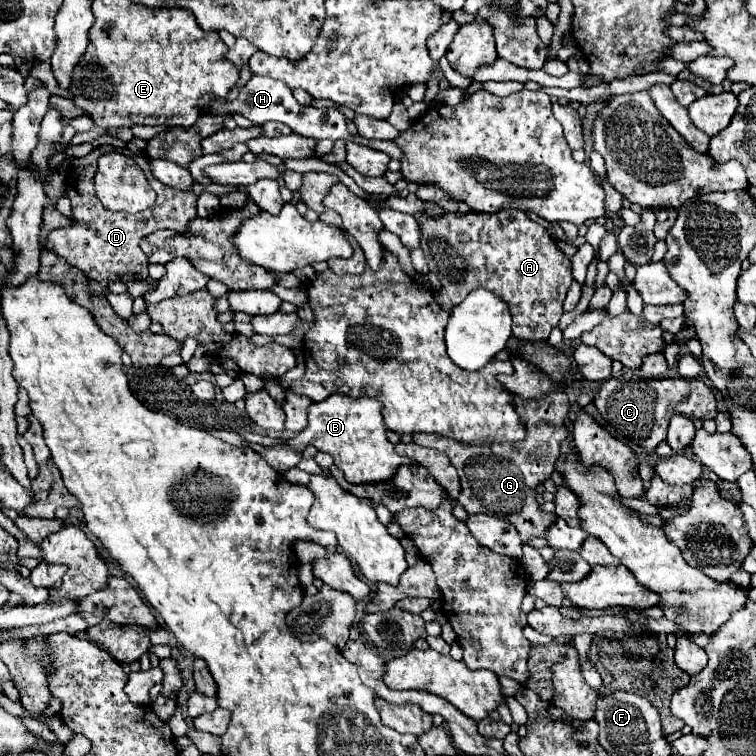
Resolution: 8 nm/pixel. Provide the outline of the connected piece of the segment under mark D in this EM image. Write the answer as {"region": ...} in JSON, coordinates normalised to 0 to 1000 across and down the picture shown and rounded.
{"region":[[[126,196],[123,201],[99,209],[97,222],[86,233],[86,246],[89,246],[89,259],[94,265],[94,283],[102,291],[102,296],[91,302],[78,302],[70,304],[62,315],[60,328],[70,331],[75,339],[86,341],[94,352],[104,354],[115,368],[128,370],[134,376],[142,376],[144,370],[157,370],[157,373],[171,373],[171,370],[192,370],[194,362],[194,341],[189,331],[184,328],[184,320],[189,312],[213,304],[213,302],[226,302],[231,307],[245,307],[247,294],[261,286],[258,270],[261,270],[261,257],[239,254],[231,249],[224,249],[213,243],[205,233],[200,233],[200,246],[208,254],[208,267],[202,275],[194,275],[192,280],[181,283],[168,283],[168,280],[144,280],[142,275],[134,275],[134,267],[126,259],[123,249],[123,233],[128,228],[128,212],[136,206],[136,196]]]}

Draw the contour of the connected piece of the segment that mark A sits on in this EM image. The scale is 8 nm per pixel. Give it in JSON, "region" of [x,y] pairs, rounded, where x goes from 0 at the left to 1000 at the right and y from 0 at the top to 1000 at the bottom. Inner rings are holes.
{"region":[[[665,275],[663,280],[589,280],[583,291],[557,286],[557,331],[565,341],[567,357],[581,368],[586,384],[604,405],[623,384],[642,381],[673,402],[679,421],[679,444],[687,450],[724,450],[729,437],[739,429],[745,415],[745,397],[758,370],[753,360],[753,341],[734,328],[726,307],[705,294],[697,280],[687,275]]]}

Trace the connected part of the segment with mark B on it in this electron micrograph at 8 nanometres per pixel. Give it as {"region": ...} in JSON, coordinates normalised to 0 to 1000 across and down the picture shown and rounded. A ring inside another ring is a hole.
{"region":[[[440,521],[433,529],[414,532],[409,537],[409,563],[390,574],[390,579],[382,582],[385,593],[358,593],[358,601],[353,601],[353,593],[335,587],[335,595],[343,598],[358,619],[366,624],[377,624],[396,611],[396,598],[406,587],[414,587],[422,598],[433,598],[440,603],[443,616],[454,622],[459,638],[464,640],[483,640],[483,638],[509,638],[520,630],[522,619],[530,614],[549,614],[538,603],[528,603],[520,593],[520,587],[509,577],[509,558],[504,550],[504,532],[493,526],[464,526]]]}

